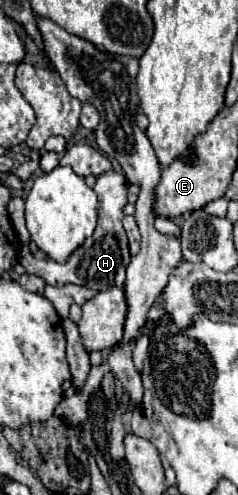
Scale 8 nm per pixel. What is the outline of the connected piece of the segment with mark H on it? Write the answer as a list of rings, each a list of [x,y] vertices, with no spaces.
[[[110,169],[110,171],[104,171],[102,175],[96,177],[94,191],[98,195],[98,227],[94,231],[94,245],[84,255],[82,255],[82,249],[78,253],[72,253],[66,263],[56,263],[52,259],[36,259],[30,253],[28,245],[22,245],[18,263],[26,269],[26,273],[38,275],[48,285],[54,285],[54,287],[60,287],[60,285],[66,285],[66,283],[74,283],[74,285],[84,285],[84,287],[102,291],[102,289],[108,289],[110,285],[112,287],[124,285],[126,267],[130,263],[128,239],[126,239],[126,233],[122,229],[122,217],[124,217],[122,209],[126,205],[128,181],[126,181],[126,177],[120,171]]]

